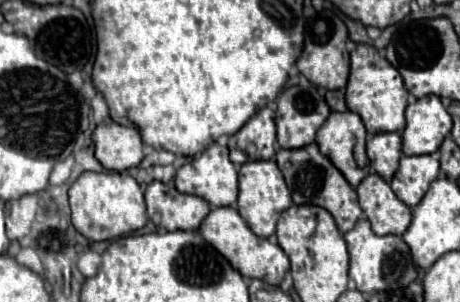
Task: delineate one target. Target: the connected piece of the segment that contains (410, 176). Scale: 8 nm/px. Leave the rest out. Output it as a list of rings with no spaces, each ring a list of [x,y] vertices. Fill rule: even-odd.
[[[434,154],[402,156],[390,186],[404,204],[414,208],[424,198],[428,186],[438,178],[438,172],[440,172],[440,162],[438,156]]]

